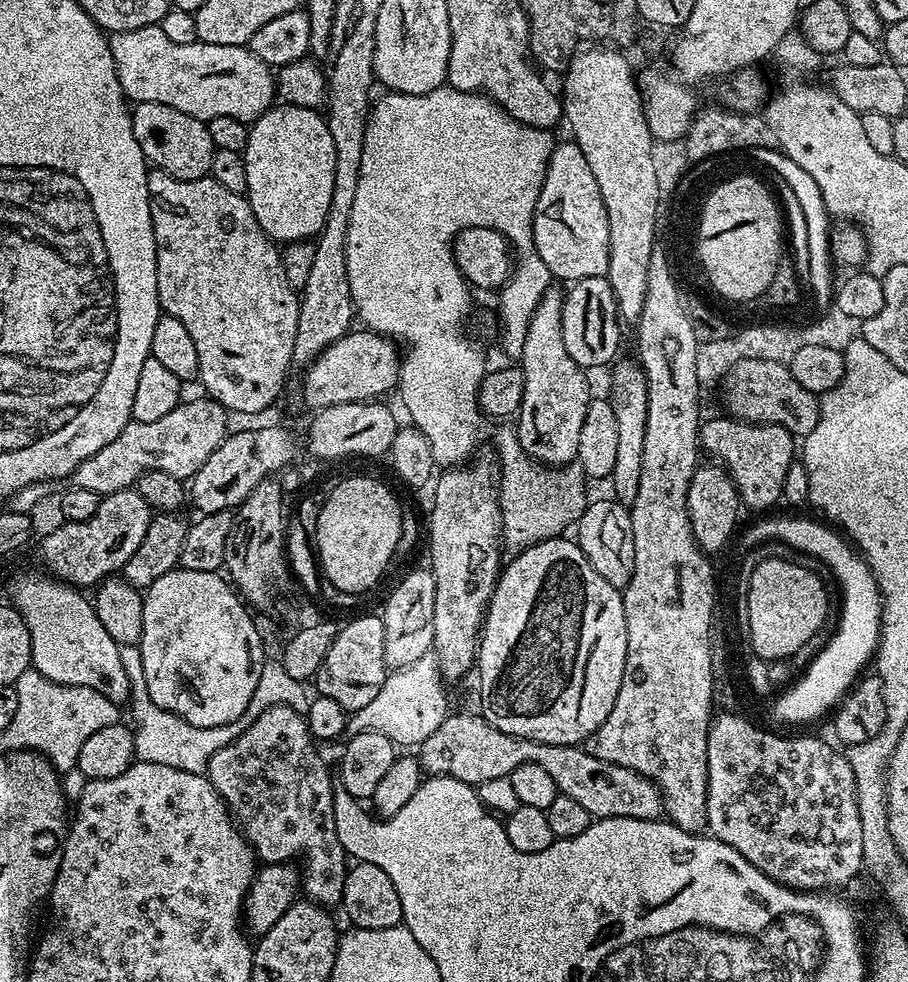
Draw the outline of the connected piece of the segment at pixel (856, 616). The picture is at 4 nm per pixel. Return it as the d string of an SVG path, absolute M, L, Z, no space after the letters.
M776 516L773 520L758 521L744 536L748 546L780 541L804 552L820 552L820 559L829 567L838 588L848 588L848 612L840 608L840 622L828 645L805 667L792 687L783 691L794 696L794 726L804 726L818 719L823 712L831 713L857 683L858 678L852 672L859 677L865 671L864 663L873 659L880 643L880 587L872 588L876 580L868 580L869 572L864 572L868 561L863 555L843 535L828 528L823 528L816 520L803 520L800 516Z

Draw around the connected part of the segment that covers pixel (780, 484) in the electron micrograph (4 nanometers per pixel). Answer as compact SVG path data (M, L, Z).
M727 414L705 419L700 425L700 447L719 462L734 482L740 503L748 508L772 508L781 503L786 482L786 470L794 463L798 444L792 433L777 424L757 426L737 420Z

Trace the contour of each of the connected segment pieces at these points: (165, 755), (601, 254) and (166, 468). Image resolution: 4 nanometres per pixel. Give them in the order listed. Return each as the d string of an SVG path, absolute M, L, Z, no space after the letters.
M139 670L130 675L130 704L136 708L144 708L144 725L135 729L136 760L154 762L158 766L174 766L174 770L186 770L187 772L207 773L208 763L222 746L234 742L238 738L242 728L239 723L227 724L226 726L214 726L203 728L202 726L190 726L182 718L154 706L150 694L146 690L146 682Z
M574 142L557 143L548 159L546 178L538 194L538 202L532 219L532 241L538 258L546 262L549 277L567 282L582 278L607 276L610 266L610 222L606 218L606 206L602 202L602 190L598 190L598 181L586 163L586 154Z
M185 399L177 408L170 410L170 414L154 422L129 422L110 446L102 446L98 454L92 454L72 471L71 487L94 490L94 494L103 498L131 489L139 476L154 470L162 470L162 474L174 474L174 478L187 481L200 469L202 462L214 454L229 431L230 416L226 409L217 400L203 399Z

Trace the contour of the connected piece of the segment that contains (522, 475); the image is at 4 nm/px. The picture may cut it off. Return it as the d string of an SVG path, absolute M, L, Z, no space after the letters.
M508 430L504 436L504 445L500 448L498 459L498 499L500 502L500 522L502 525L502 540L512 550L523 550L531 544L540 544L543 540L550 540L561 535L564 527L579 520L580 515L590 503L588 496L589 485L579 463L573 462L557 467L553 470L548 466L541 466L532 457L527 456L522 450L520 439L515 431Z

